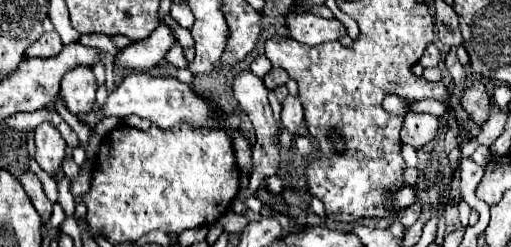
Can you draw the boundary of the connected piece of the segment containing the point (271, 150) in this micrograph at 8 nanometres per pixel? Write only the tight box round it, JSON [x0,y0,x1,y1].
[233,70,279,200]

